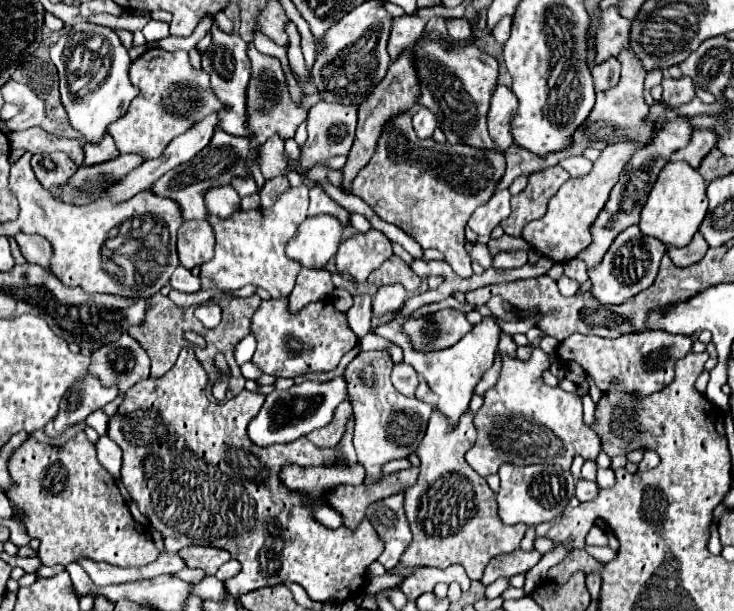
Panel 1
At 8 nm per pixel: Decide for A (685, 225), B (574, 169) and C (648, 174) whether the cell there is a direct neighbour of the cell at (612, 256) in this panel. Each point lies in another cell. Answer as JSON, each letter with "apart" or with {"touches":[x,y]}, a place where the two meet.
{"A":{"touches":[652,236]},"B":"apart","C":{"touches":[611,243]}}

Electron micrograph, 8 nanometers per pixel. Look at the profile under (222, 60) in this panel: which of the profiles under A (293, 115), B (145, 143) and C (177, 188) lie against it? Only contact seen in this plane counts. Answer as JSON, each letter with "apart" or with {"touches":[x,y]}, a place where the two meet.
{"A":{"touches":[246,90]},"B":{"touches":[211,89]},"C":{"touches":[232,134]}}

